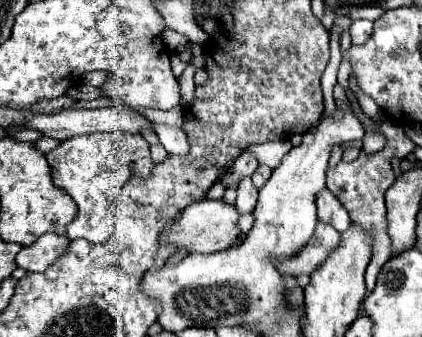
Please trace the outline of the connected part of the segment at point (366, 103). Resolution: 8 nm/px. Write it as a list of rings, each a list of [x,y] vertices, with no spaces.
[[[352,75],[349,78],[349,85],[355,93],[357,100],[359,100],[359,104],[361,104],[361,108],[363,108],[363,112],[365,112],[369,118],[377,118],[377,116],[381,116],[381,108],[379,108],[379,106],[377,106],[369,96],[365,96],[365,94],[361,92]]]

